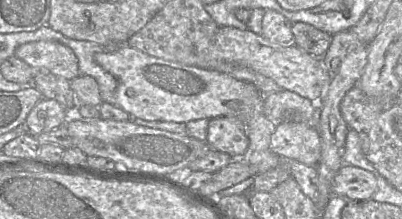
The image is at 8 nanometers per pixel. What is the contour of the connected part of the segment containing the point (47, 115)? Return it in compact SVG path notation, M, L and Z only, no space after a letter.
M42 98L26 118L27 133L37 137L64 125L69 113L56 100Z

